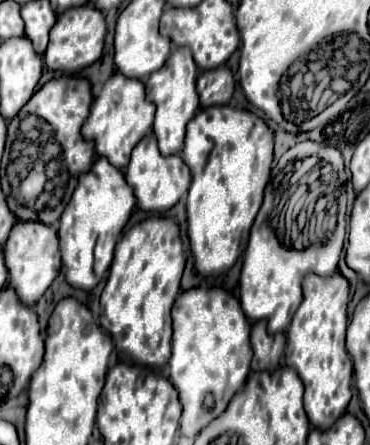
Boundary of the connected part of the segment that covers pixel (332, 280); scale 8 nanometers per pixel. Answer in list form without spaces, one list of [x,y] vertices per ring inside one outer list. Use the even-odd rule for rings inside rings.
[[[336,272],[334,276],[306,274],[302,280],[304,300],[296,310],[292,324],[286,332],[286,364],[298,372],[304,382],[304,404],[310,424],[316,428],[330,428],[338,416],[346,412],[352,386],[352,358],[346,352],[346,306],[348,306],[348,280]]]

